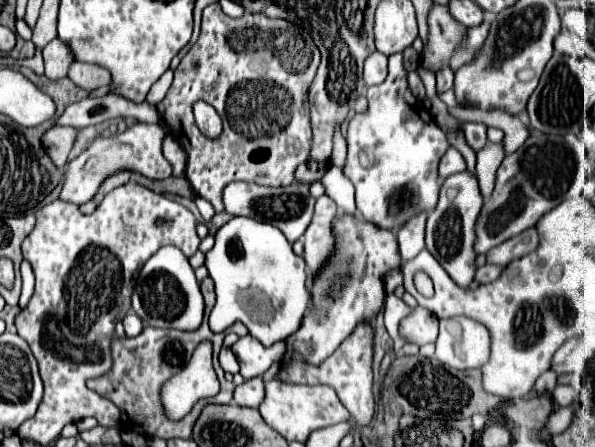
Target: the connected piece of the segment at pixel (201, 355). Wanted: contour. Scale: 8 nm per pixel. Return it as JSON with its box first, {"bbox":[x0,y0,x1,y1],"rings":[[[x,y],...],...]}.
{"bbox":[161,342,219,421],"rings":[[[201,342],[189,364],[168,380],[161,390],[161,401],[168,418],[179,421],[201,398],[211,398],[219,392],[219,380],[211,364],[211,346]]]}

